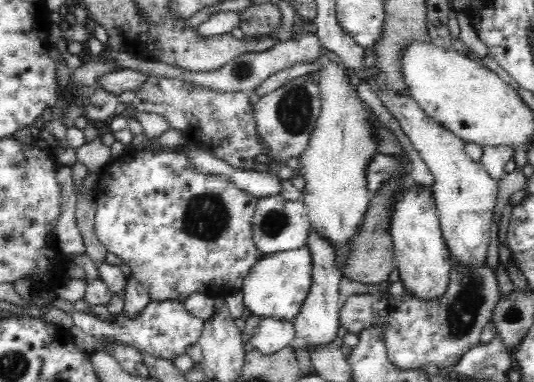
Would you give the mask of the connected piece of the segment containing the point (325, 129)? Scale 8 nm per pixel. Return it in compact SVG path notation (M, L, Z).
M329 62L320 70L318 87L321 92L321 114L310 134L306 149L300 154L299 174L305 179L302 190L307 214L313 230L328 238L340 258L341 272L345 262L347 242L357 234L363 214L369 205L369 191L365 187L365 170L369 158L377 152L371 122L365 116L371 112L351 88L343 66Z

